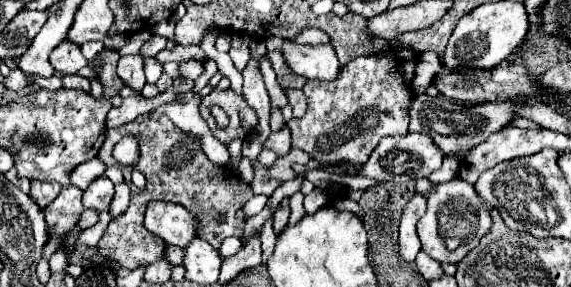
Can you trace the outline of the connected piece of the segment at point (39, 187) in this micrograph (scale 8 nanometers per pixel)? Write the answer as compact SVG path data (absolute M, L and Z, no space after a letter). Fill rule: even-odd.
M31 180L31 192L29 196L35 200L39 208L45 208L51 204L61 192L61 186L57 182L41 182L41 180Z

